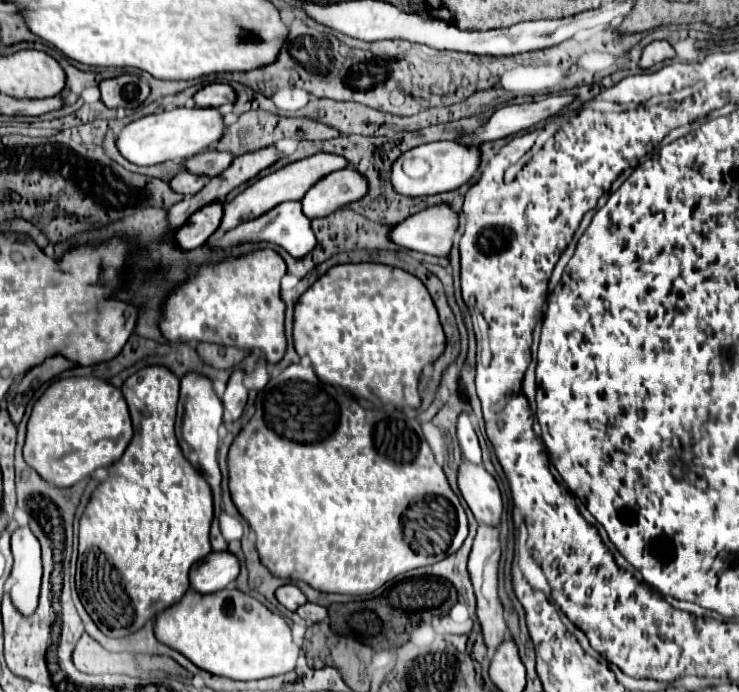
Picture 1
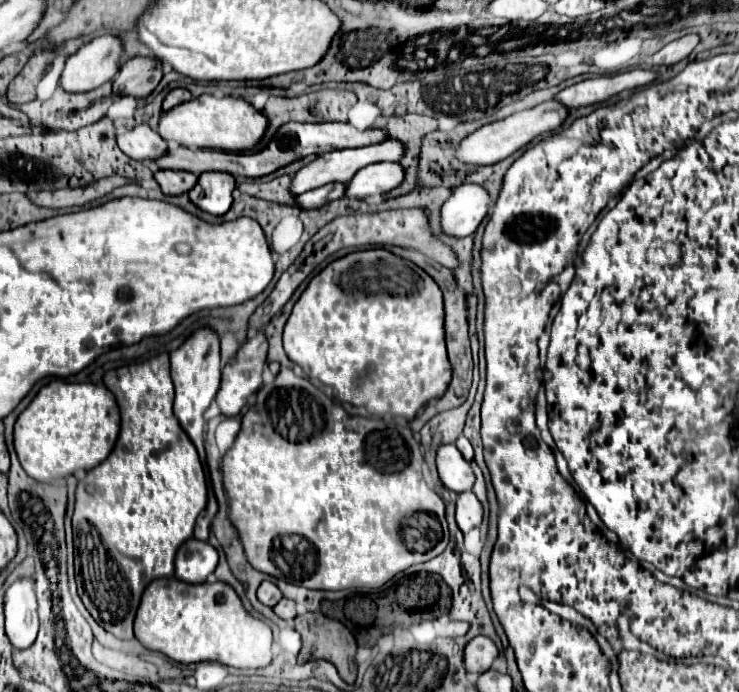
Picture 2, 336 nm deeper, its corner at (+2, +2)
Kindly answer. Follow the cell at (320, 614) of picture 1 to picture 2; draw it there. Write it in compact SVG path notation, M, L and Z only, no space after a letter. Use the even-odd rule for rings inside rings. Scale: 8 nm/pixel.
M281 598L275 606L273 606L273 612L283 618L283 620L293 620L297 616L297 610L295 610L295 602L293 600L287 600L287 598Z

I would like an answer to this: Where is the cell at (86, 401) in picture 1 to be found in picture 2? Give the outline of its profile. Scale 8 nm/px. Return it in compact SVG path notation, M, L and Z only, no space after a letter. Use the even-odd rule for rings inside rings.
M53 380L45 384L19 414L13 430L13 446L21 466L33 480L51 482L75 470L91 470L101 464L113 450L117 434L119 408L103 384Z

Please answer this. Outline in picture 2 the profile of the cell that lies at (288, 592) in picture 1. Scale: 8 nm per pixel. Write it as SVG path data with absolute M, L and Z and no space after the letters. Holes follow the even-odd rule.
M261 582L261 586L257 588L257 600L265 606L275 606L279 600L283 598L281 590L273 584L273 582Z

